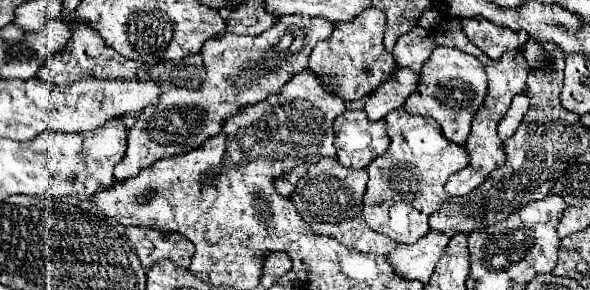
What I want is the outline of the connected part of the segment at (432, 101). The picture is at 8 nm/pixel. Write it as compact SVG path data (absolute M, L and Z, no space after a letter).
M436 47L430 59L424 63L420 71L418 89L406 99L404 111L410 115L422 115L434 119L440 125L446 139L464 145L470 133L474 111L484 101L486 87L488 83L486 83L484 67L474 55L468 55L452 47Z

